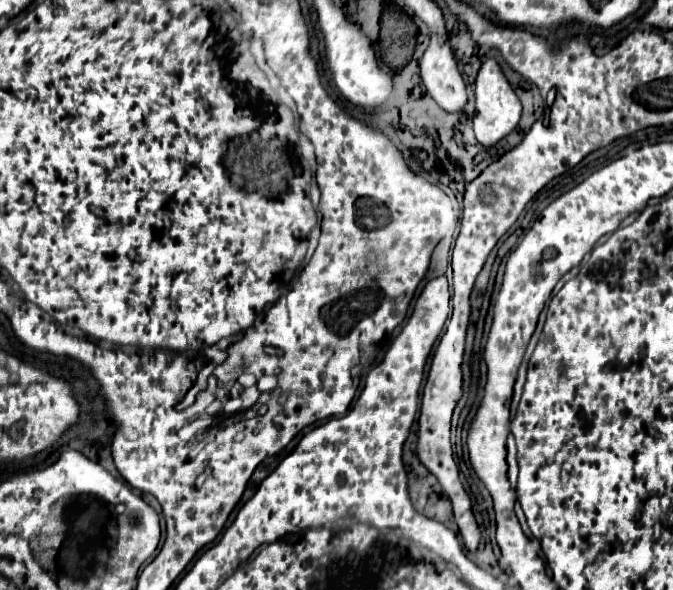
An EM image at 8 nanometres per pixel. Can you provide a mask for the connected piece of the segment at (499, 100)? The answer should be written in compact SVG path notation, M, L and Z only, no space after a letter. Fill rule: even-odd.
M488 58L482 64L482 68L480 68L474 84L476 84L476 90L474 90L476 92L474 134L476 134L476 140L482 146L494 146L498 140L502 140L504 136L508 136L518 126L522 106L520 106L520 100L518 100L518 96L514 94L514 90L510 86L510 82L502 74L500 64L494 58Z

